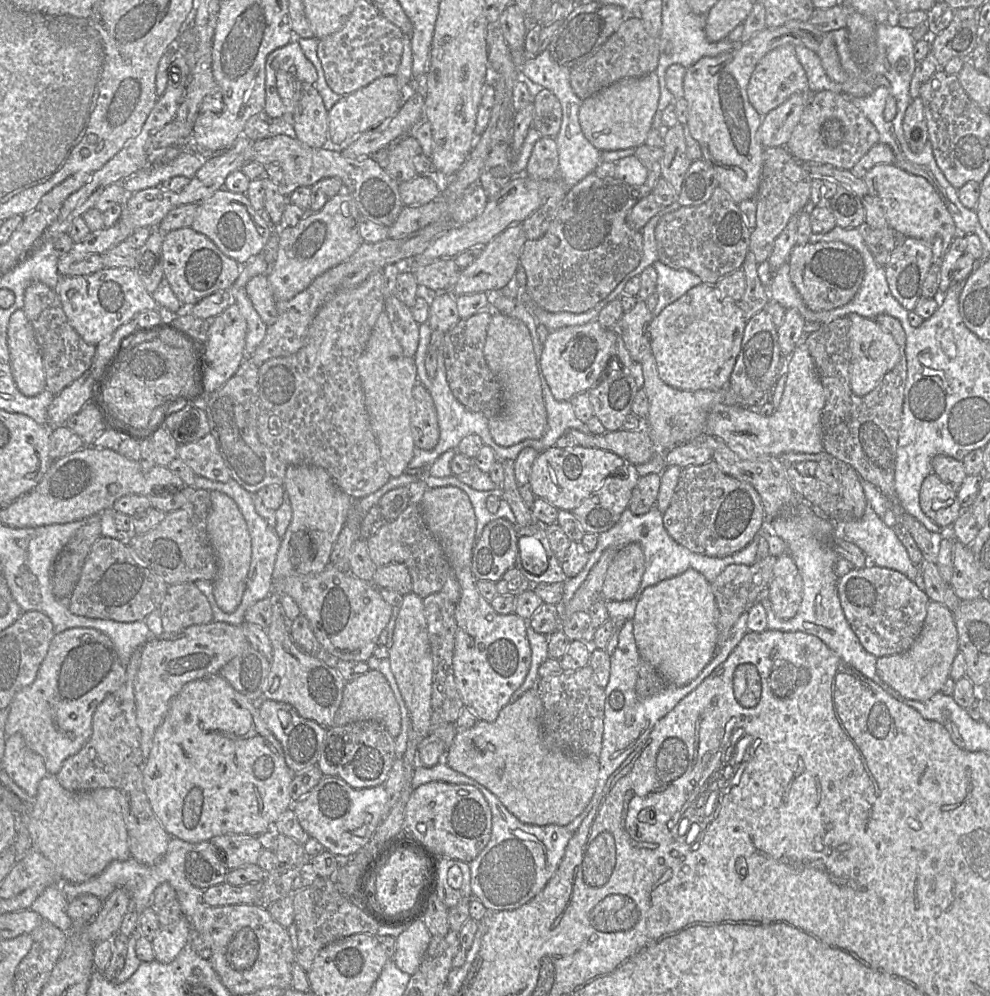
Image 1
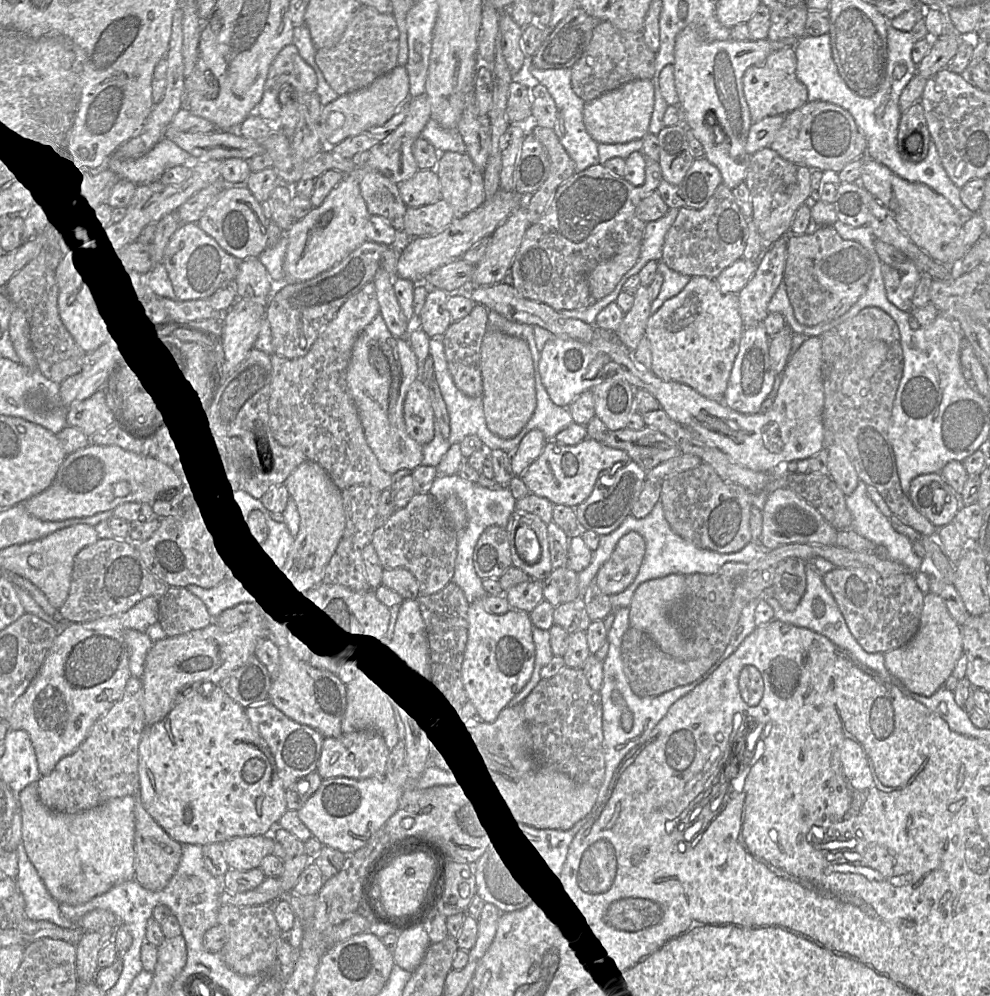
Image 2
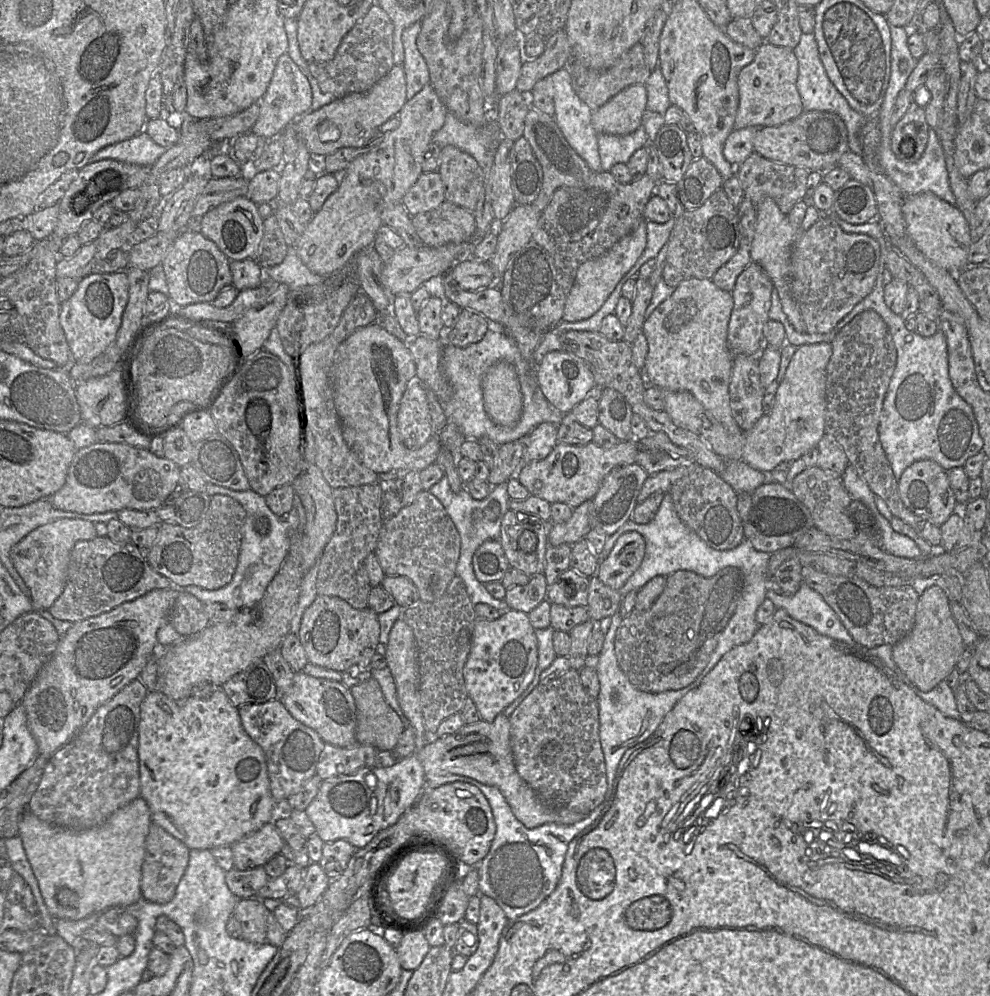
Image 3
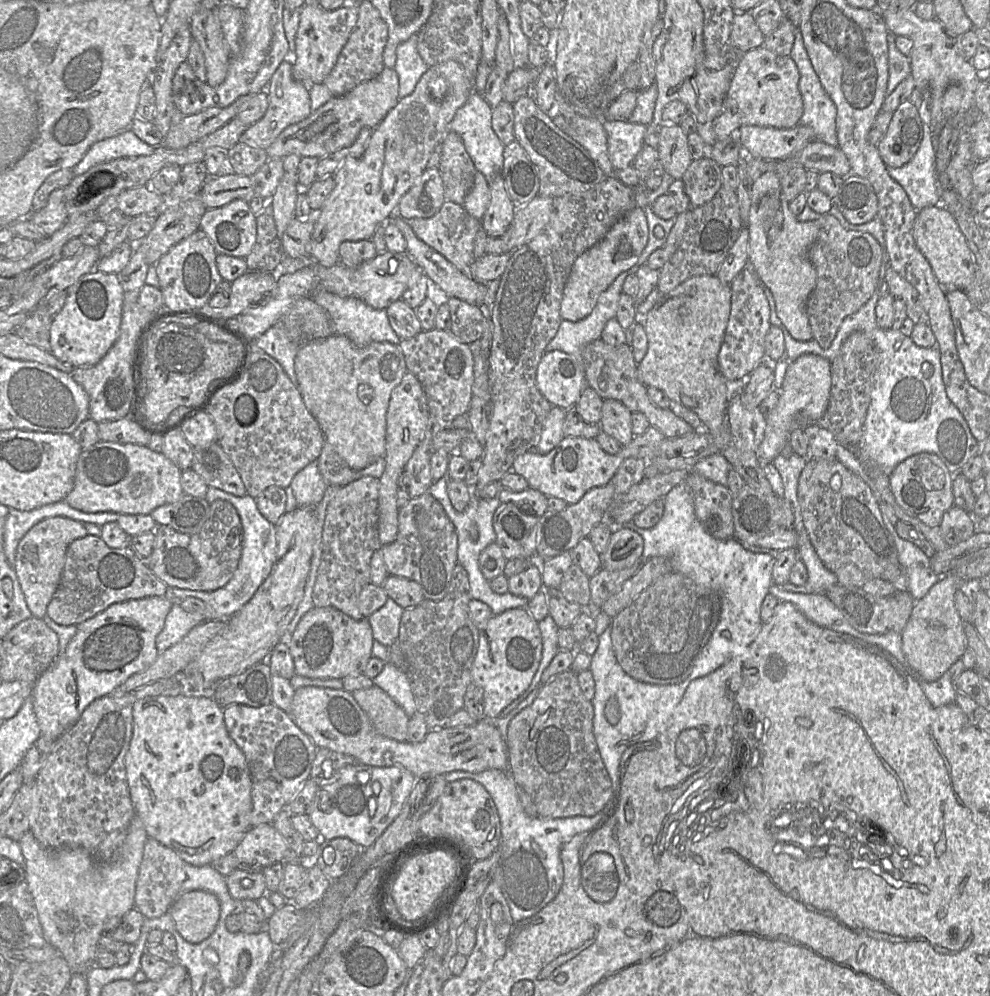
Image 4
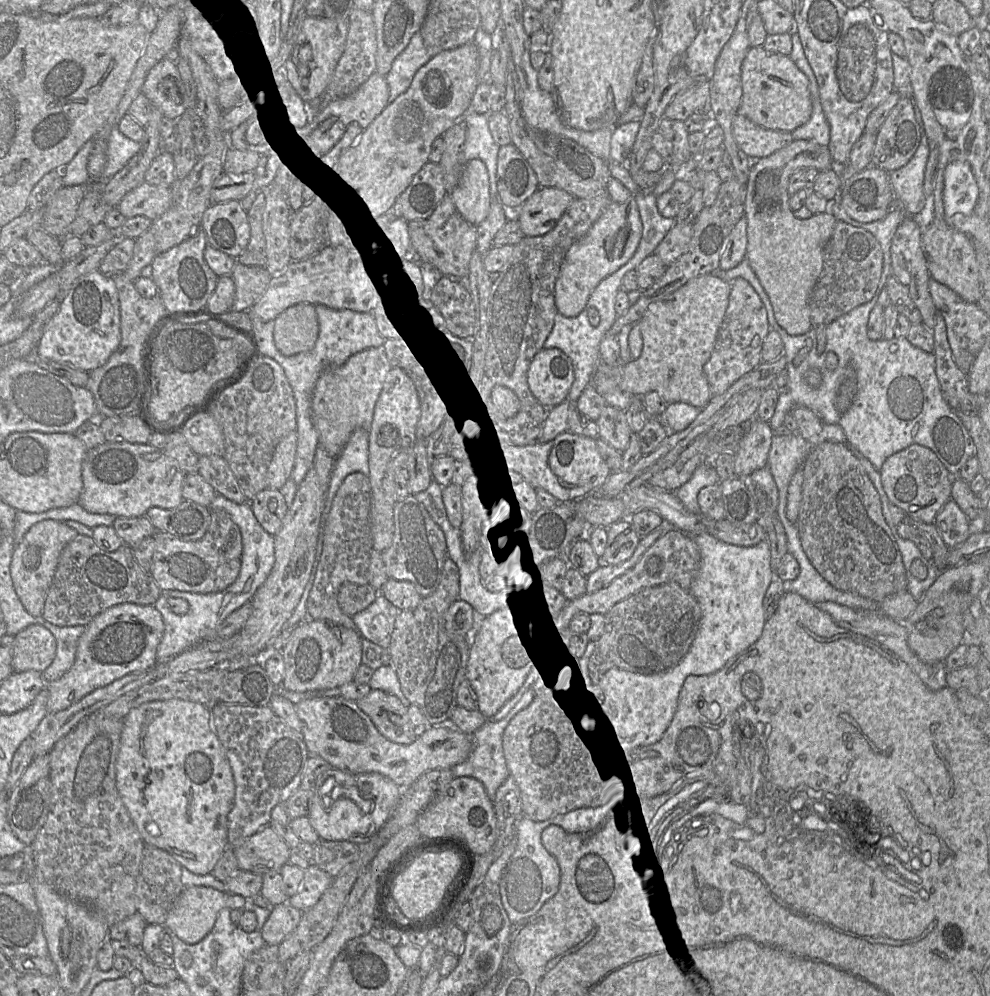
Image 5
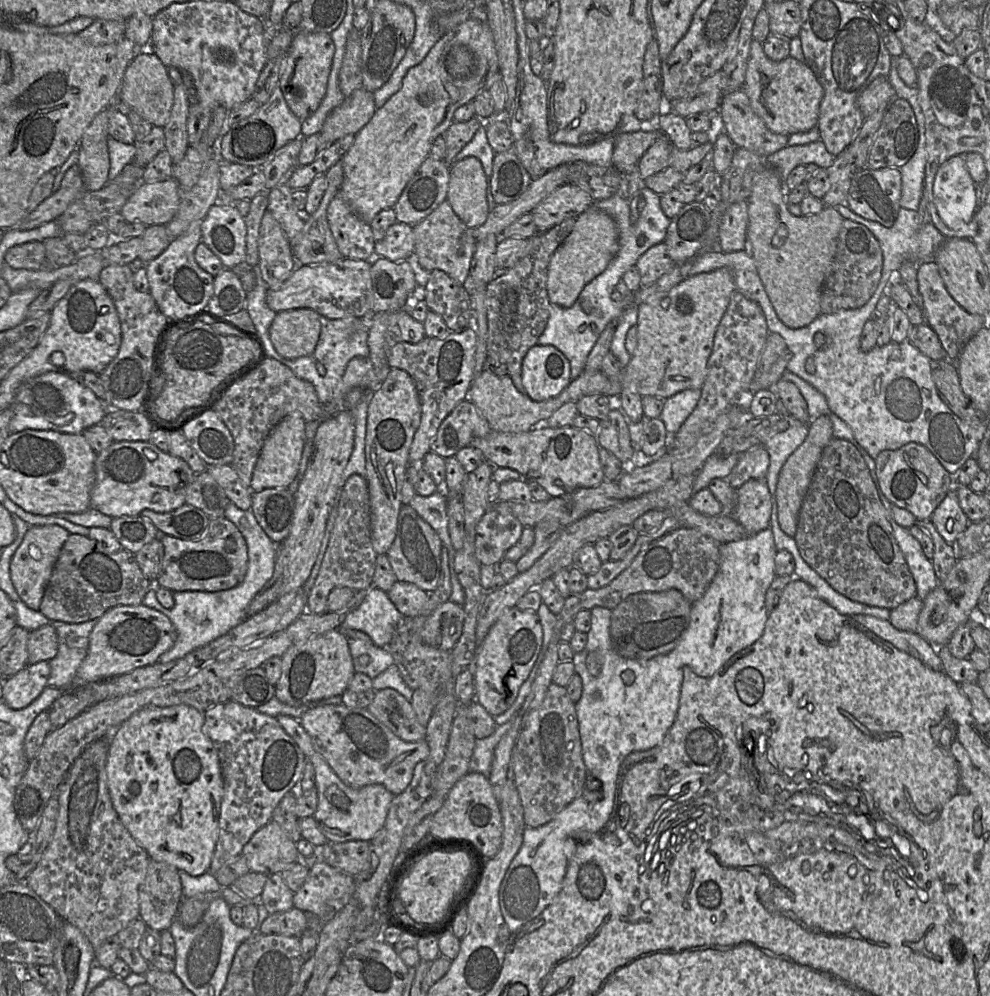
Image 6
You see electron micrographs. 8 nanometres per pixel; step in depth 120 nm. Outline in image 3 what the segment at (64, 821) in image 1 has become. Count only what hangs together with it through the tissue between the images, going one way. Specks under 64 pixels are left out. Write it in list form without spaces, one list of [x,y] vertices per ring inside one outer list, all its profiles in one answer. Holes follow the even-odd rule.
[[[141,797],[117,809],[103,824],[78,831],[50,825],[28,810],[23,812],[18,836],[50,914],[55,919],[80,920],[140,900],[141,867],[151,823],[149,808]]]

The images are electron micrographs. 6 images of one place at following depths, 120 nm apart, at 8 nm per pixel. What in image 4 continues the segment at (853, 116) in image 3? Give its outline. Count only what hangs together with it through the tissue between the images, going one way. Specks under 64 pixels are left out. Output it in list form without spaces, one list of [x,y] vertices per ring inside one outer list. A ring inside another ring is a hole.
[[[797,30],[790,57],[800,73],[799,91],[803,100],[800,125],[810,126],[817,140],[838,147],[836,106],[823,88],[805,49],[802,34]]]

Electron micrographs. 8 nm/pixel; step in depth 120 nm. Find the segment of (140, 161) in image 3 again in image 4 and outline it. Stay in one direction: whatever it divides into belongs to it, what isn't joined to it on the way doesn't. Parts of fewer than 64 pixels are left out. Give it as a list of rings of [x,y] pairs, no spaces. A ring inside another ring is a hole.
[[[131,130],[93,144],[81,161],[72,168],[74,176],[82,175],[91,167],[120,158],[135,158],[153,154],[155,147],[142,141]]]

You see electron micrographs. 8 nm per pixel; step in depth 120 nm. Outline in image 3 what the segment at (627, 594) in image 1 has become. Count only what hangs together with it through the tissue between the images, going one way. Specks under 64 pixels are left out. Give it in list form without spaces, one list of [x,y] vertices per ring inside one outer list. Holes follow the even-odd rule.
[[[636,531],[622,534],[609,555],[601,560],[594,576],[606,586],[620,590],[639,568],[645,554],[645,540]]]

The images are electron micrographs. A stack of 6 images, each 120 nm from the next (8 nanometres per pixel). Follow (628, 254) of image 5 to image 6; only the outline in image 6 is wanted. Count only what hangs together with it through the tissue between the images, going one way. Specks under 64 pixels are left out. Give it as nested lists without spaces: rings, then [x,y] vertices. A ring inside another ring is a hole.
[[[591,206],[576,218],[571,233],[552,255],[547,273],[547,293],[550,303],[570,308],[583,288],[600,275],[619,249],[619,230],[611,216]]]

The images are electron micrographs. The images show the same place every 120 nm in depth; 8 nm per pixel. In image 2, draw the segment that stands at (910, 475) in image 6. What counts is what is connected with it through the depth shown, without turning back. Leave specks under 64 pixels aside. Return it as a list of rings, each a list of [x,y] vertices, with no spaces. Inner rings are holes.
[[[936,472],[915,477],[910,483],[908,498],[938,529],[951,523],[963,506],[960,495]]]

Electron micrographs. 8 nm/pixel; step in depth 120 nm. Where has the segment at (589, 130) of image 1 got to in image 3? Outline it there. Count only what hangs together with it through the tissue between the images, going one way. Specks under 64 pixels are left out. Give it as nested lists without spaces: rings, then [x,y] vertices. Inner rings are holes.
[[[631,85],[593,111],[592,126],[597,133],[630,134],[642,125],[646,105],[645,85]]]

